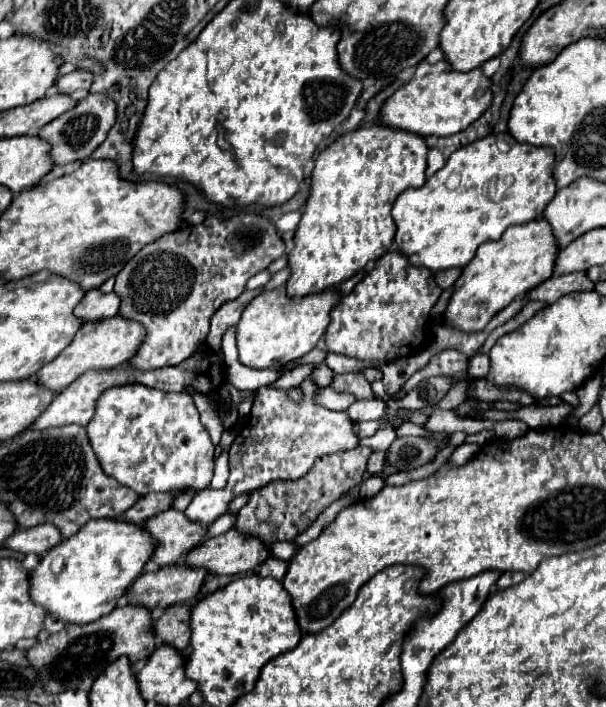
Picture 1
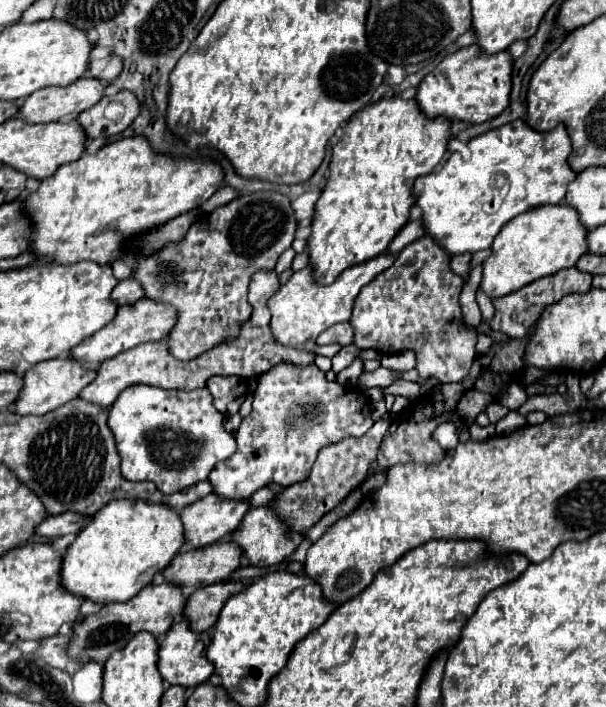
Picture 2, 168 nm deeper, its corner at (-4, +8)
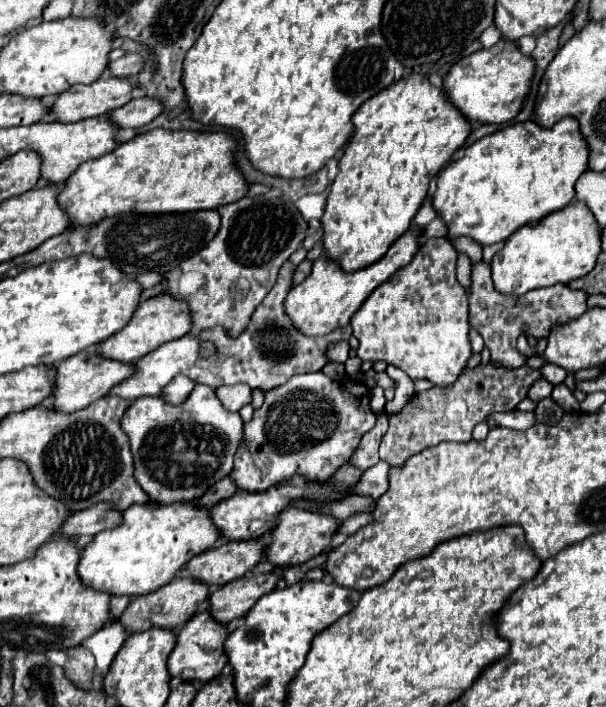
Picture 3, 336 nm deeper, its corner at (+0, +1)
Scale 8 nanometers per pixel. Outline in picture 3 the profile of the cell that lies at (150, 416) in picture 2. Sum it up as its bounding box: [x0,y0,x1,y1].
[122,385,244,503]

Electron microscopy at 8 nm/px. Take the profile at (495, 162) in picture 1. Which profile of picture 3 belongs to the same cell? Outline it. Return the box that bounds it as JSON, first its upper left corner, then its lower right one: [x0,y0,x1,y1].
[432,117,588,245]

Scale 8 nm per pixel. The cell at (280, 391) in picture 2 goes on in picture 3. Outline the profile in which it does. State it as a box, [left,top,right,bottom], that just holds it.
[230,373,376,491]

